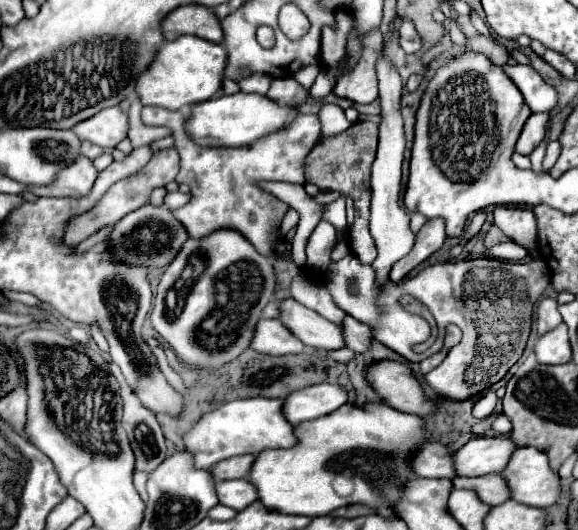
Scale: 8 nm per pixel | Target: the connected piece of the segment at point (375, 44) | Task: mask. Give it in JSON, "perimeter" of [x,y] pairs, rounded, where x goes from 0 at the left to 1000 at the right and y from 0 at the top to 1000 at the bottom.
{"perimeter":[[[657,58],[640,62],[640,70],[633,70],[630,77],[633,92],[630,92],[626,115],[612,126],[612,138],[599,138],[599,145],[585,149],[585,160],[578,168],[585,183],[606,187],[626,198],[654,187],[654,149],[651,149],[647,115],[661,96],[661,81],[664,81],[664,70]]]}

